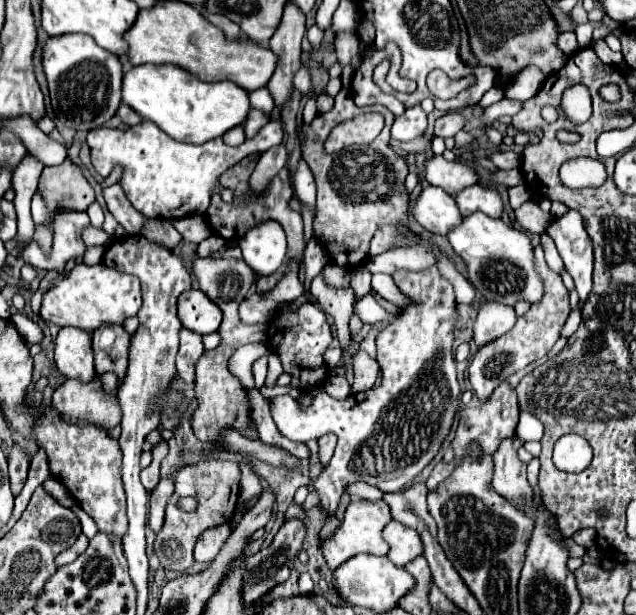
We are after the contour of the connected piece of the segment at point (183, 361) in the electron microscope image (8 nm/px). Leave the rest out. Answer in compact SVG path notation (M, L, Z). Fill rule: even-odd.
M187 328L181 330L181 346L177 352L177 376L185 382L195 380L195 362L203 356L203 336Z

